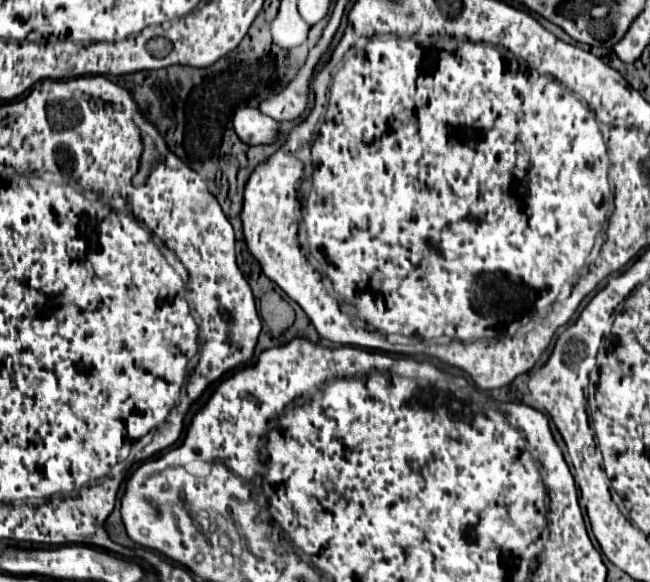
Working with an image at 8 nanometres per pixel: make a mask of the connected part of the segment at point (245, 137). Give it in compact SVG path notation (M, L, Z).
M241 106L235 112L233 128L245 144L267 144L275 140L279 124L273 118L261 114L257 108Z

